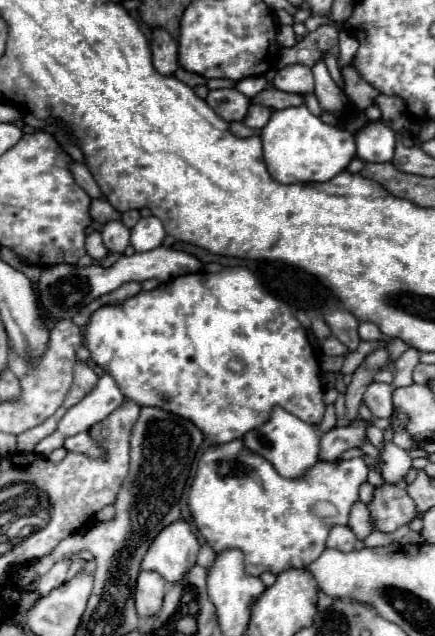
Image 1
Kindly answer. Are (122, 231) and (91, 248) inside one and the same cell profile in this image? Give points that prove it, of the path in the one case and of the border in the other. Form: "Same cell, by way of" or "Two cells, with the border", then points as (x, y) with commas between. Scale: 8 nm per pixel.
Two cells, with the border (101, 232), (104, 246), (108, 249), (109, 253)

